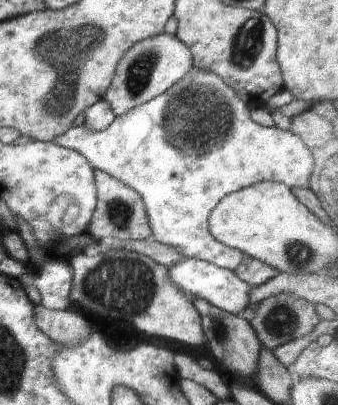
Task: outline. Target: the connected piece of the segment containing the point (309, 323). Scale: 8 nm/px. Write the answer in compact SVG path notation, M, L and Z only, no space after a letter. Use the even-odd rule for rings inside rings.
M279 293L279 295L267 297L261 303L253 305L254 316L250 319L250 323L251 327L255 329L259 344L267 350L275 351L275 349L300 338L306 341L314 339L313 331L321 320L315 306L315 303L309 303L305 299L297 299L289 293Z

